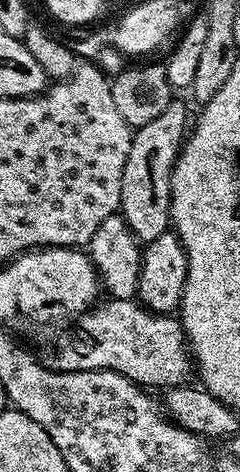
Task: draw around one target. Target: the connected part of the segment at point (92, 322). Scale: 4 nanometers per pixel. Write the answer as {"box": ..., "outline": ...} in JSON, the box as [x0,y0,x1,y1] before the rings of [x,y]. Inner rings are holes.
{"box":[40,297,192,389],"outline":[[[109,297],[103,298],[101,301],[95,302],[94,306],[83,311],[77,316],[76,324],[78,323],[78,331],[66,331],[63,335],[58,335],[54,339],[54,344],[47,349],[46,352],[41,352],[40,358],[42,363],[48,369],[53,371],[115,371],[121,375],[127,375],[129,379],[137,383],[143,389],[151,389],[150,387],[162,387],[161,389],[169,389],[171,387],[181,387],[187,382],[186,379],[192,375],[192,356],[186,341],[186,333],[182,329],[181,318],[174,315],[157,315],[154,311],[149,311],[147,307],[143,307],[138,302],[137,298],[132,299],[112,299]]]}

